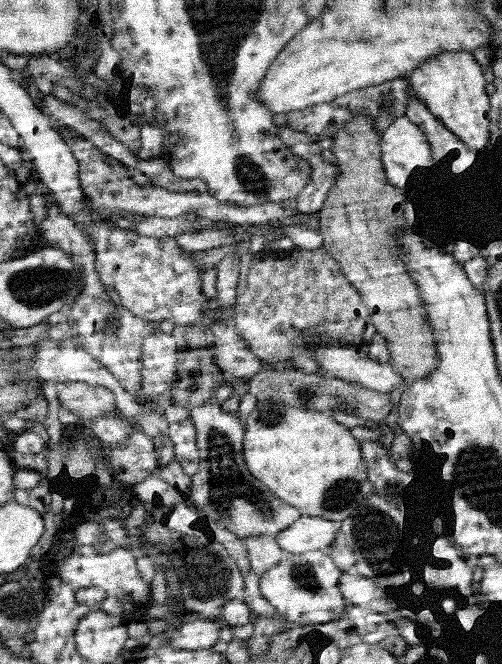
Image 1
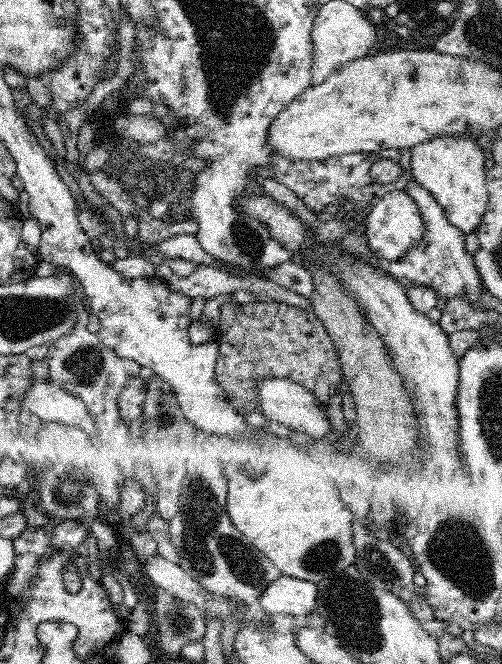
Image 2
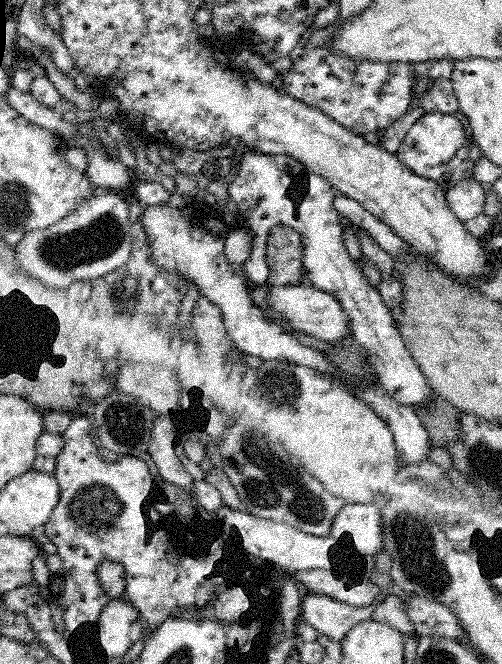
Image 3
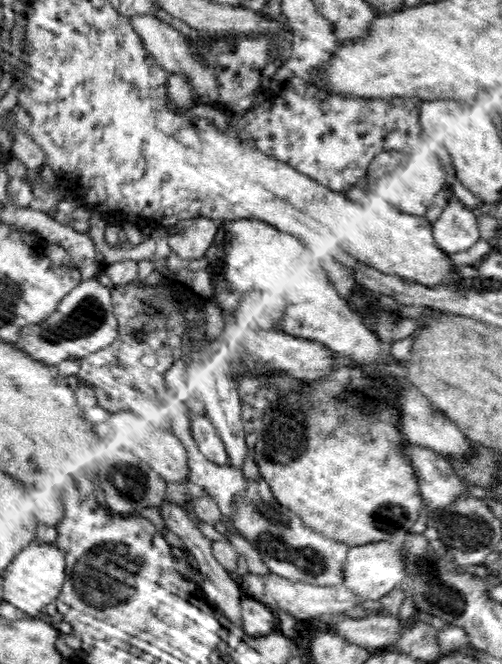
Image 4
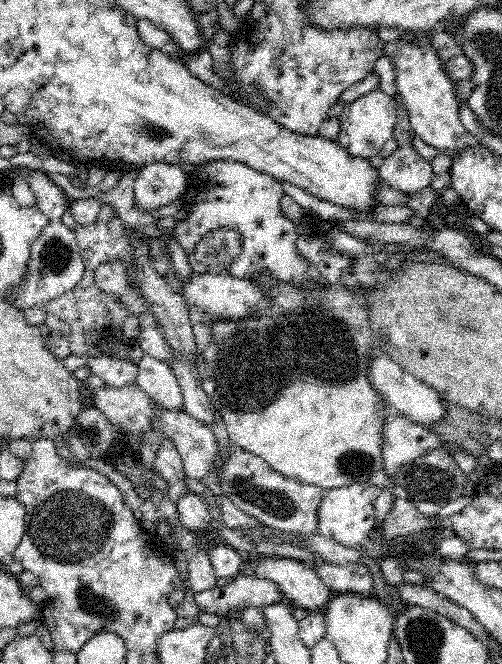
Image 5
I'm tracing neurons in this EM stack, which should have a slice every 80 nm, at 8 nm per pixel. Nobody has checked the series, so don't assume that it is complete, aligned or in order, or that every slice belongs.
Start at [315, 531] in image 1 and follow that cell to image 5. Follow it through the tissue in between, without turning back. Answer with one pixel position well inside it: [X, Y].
[347, 514]

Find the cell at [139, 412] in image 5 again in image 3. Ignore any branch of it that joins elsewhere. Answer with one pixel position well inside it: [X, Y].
[158, 389]

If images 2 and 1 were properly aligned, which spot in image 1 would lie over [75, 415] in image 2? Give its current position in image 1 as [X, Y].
[105, 380]

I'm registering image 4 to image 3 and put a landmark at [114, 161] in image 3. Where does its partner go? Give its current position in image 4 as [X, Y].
[89, 248]

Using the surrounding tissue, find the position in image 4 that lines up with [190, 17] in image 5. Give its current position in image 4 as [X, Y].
[224, 73]

